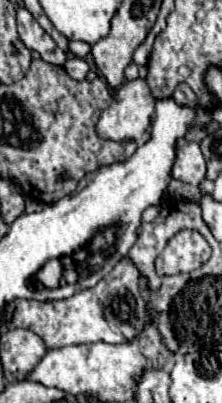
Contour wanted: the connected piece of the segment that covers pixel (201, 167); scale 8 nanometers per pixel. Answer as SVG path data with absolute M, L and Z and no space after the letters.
M186 141L176 147L176 161L172 165L172 177L190 185L200 185L206 177L206 161L200 153L198 143Z

